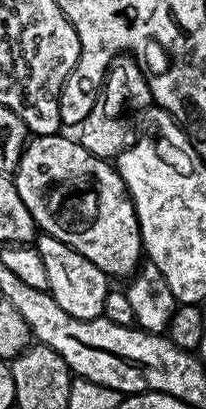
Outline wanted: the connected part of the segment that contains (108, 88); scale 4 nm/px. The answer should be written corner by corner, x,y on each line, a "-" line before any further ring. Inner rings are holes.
129,54
118,55
111,61
106,70
106,75
102,78
102,85
98,89
98,96
92,105
92,113
88,113
88,117
84,117
80,128
80,141
84,145
84,149
88,149
88,153
92,153
96,157
110,161
113,160
122,151
125,151
132,142
132,134
130,135
130,127
132,131
132,123
126,120
126,115
141,113
147,107
154,103
154,98
150,92
150,86
146,80
146,74
142,72
138,61

